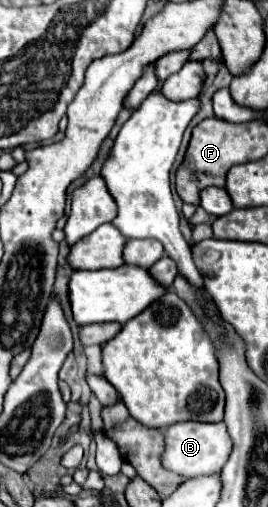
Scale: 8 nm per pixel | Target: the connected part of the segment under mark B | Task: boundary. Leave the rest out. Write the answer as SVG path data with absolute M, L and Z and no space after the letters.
M184 421L174 423L166 429L166 451L164 451L164 467L184 477L200 477L220 473L224 463L232 453L232 439L228 435L226 423L200 423L200 421Z

